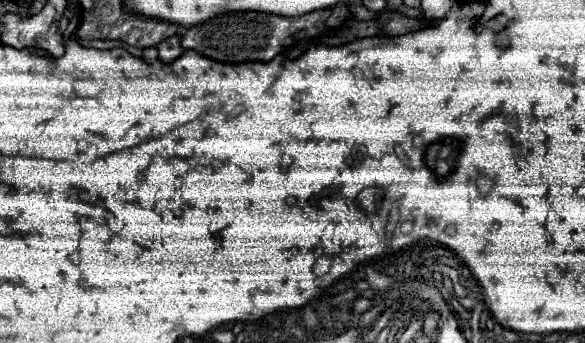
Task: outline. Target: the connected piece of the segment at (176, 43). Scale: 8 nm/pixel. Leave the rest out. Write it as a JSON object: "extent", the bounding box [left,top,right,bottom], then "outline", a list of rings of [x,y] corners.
{"extent":[158,35,184,63],"outline":[[[178,35],[166,39],[166,41],[162,41],[162,43],[158,45],[158,59],[160,59],[162,63],[172,63],[172,61],[178,59],[182,53],[184,53],[184,49],[180,47],[180,37],[178,37]]]}

